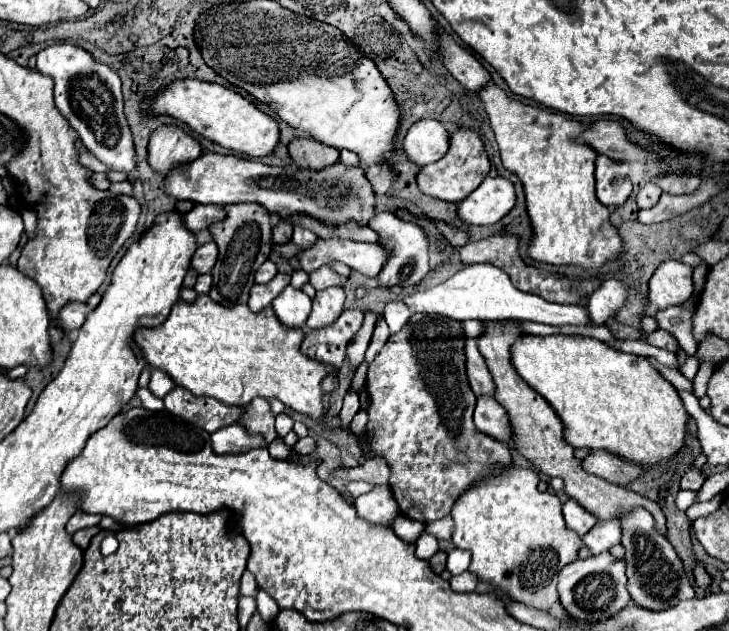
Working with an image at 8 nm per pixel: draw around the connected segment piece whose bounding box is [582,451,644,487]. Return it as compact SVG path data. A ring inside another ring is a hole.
M596 451L596 453L590 453L588 457L584 457L582 469L588 471L590 475L602 477L608 483L622 485L622 487L626 487L630 481L634 481L636 477L640 477L644 473L642 467L638 467L634 463L626 463L624 459L618 459L618 457L610 455L608 451Z

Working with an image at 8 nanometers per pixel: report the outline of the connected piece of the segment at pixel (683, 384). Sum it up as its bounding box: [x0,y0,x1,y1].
[646,357,692,391]

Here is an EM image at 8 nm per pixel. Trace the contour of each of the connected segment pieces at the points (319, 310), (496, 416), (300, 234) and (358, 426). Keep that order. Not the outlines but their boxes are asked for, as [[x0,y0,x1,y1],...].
[[306,287,344,329],[474,395,510,441],[292,225,314,247],[348,409,368,435]]

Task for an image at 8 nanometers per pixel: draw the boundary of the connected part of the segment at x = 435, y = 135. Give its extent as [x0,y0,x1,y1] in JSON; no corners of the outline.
[404,119,448,167]

